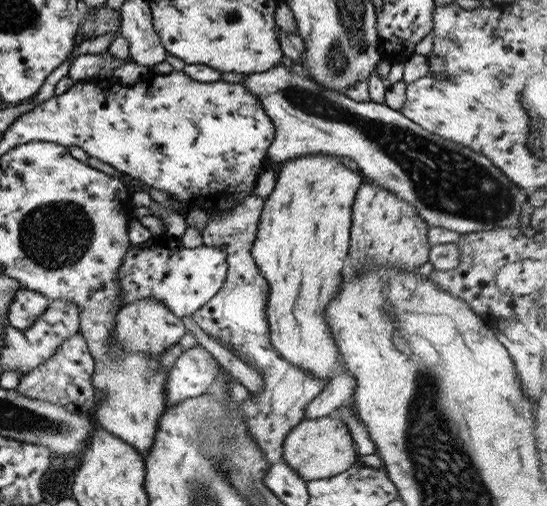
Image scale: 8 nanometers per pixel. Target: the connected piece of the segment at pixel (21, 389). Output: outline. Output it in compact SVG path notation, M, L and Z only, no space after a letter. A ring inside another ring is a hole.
M77 331L74 336L67 338L54 351L53 356L44 360L40 366L23 374L16 388L20 395L30 399L40 399L45 402L58 404L70 413L90 413L94 409L94 389L91 385L93 360L82 335Z

